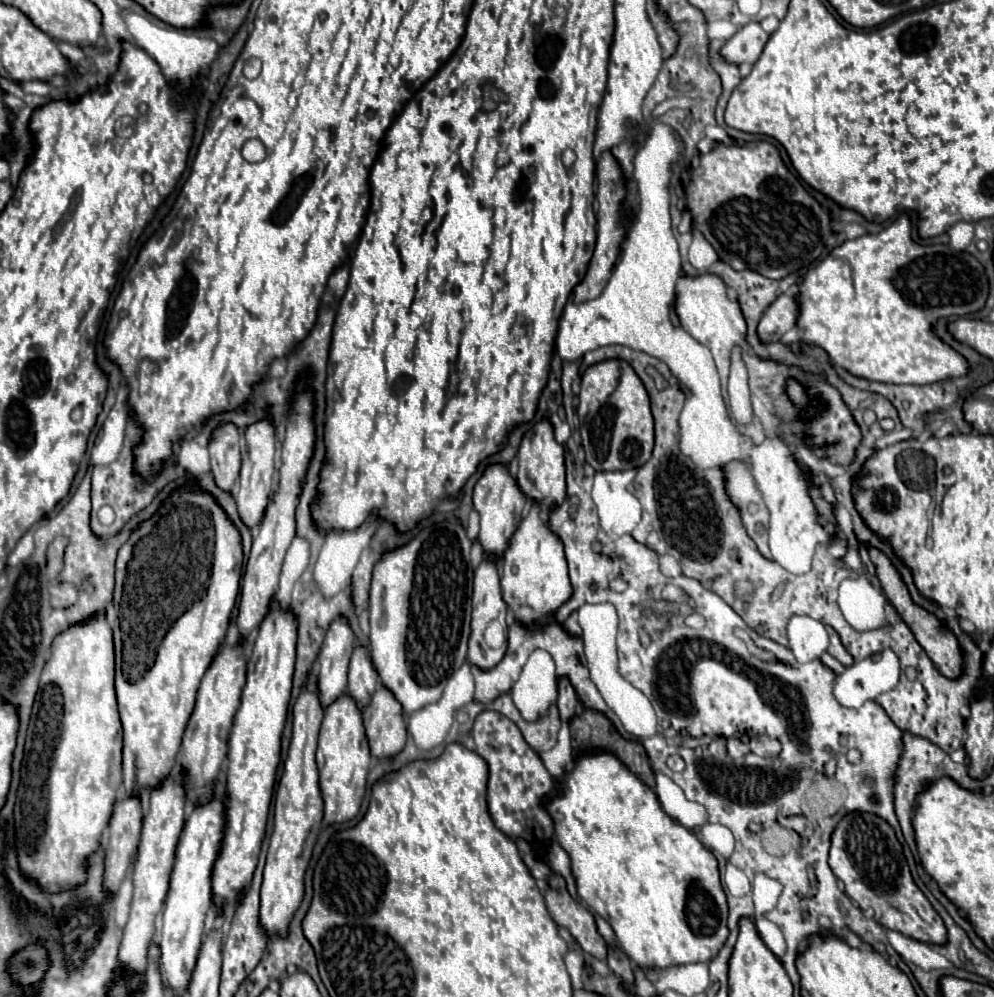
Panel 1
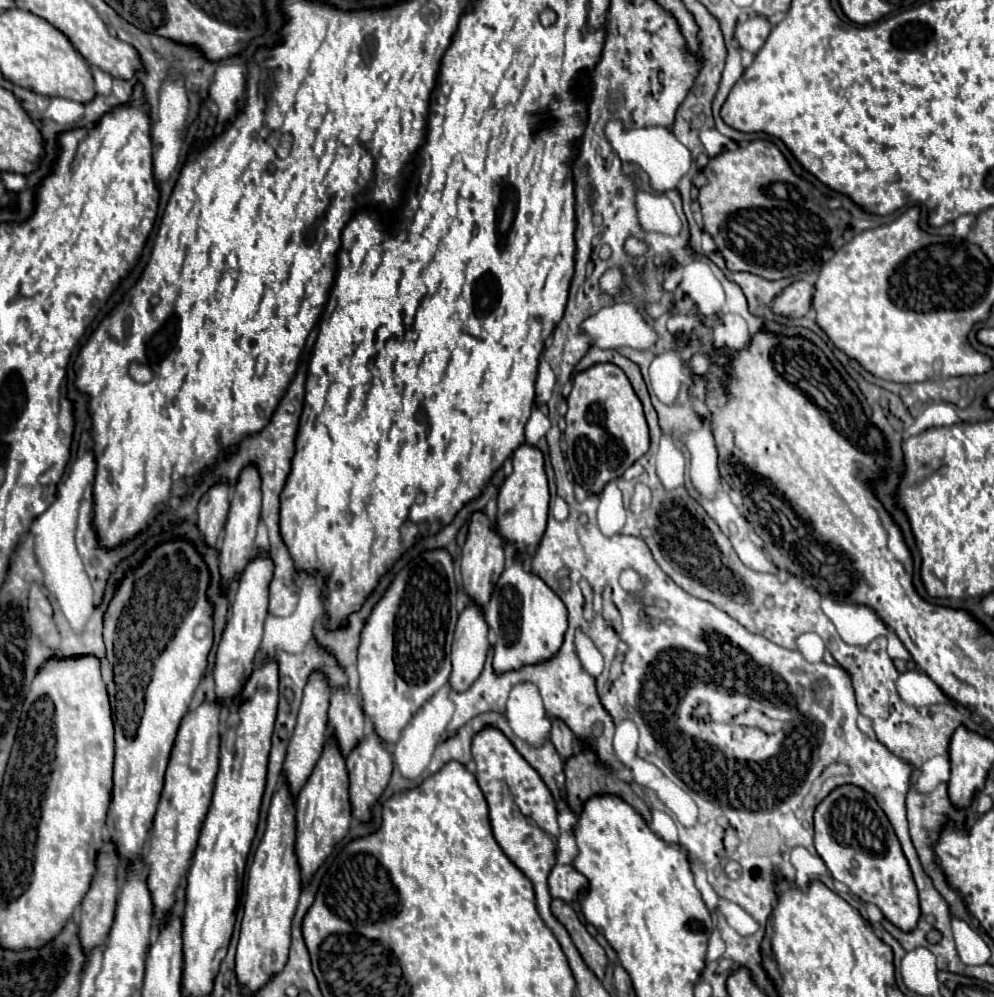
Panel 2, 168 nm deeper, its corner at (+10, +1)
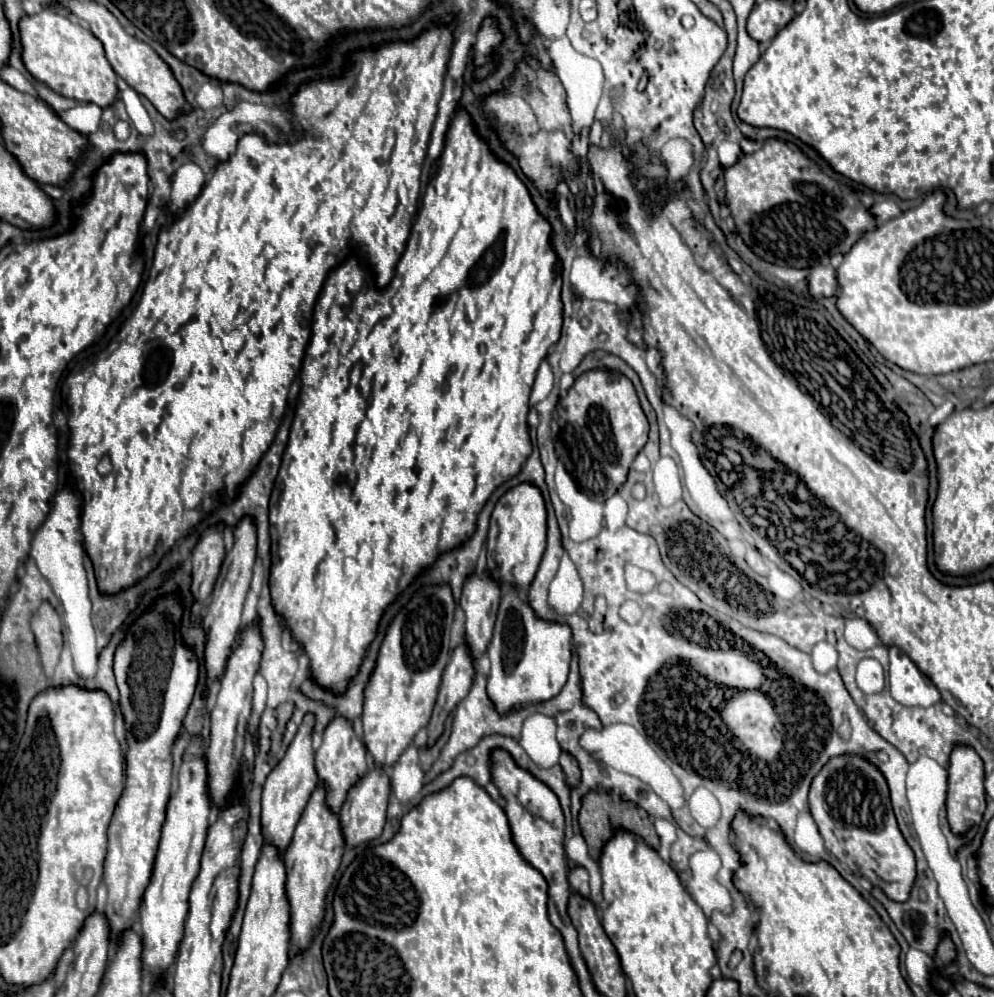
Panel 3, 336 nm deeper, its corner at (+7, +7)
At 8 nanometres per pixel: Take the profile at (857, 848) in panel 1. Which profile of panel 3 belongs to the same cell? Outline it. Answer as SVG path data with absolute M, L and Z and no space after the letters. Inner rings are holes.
M857 755L833 757L813 779L809 791L809 807L827 851L831 851L841 863L853 869L853 873L867 877L871 885L879 887L891 901L903 903L903 899L907 899L907 895L911 893L911 883L915 883L915 855L897 827L885 777L869 761Z

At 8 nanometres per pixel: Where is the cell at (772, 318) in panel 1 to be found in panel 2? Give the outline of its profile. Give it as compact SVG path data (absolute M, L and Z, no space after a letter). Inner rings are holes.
M794 281L774 299L774 313L786 317L804 317L812 309L814 285L808 281Z

